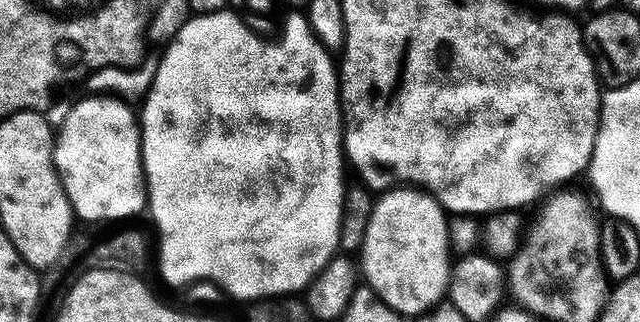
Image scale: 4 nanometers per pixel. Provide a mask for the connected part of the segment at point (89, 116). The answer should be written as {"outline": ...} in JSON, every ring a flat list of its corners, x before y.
{"outline":[[105,93,88,97,79,100,66,113,61,128,56,128,53,163,78,220,101,223,104,219,129,219,147,207,138,116,124,99]]}

